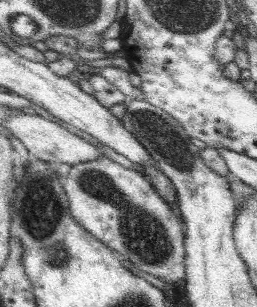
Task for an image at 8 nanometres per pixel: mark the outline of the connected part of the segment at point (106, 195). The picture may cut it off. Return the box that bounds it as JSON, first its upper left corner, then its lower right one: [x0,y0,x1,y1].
[60,154,185,283]

